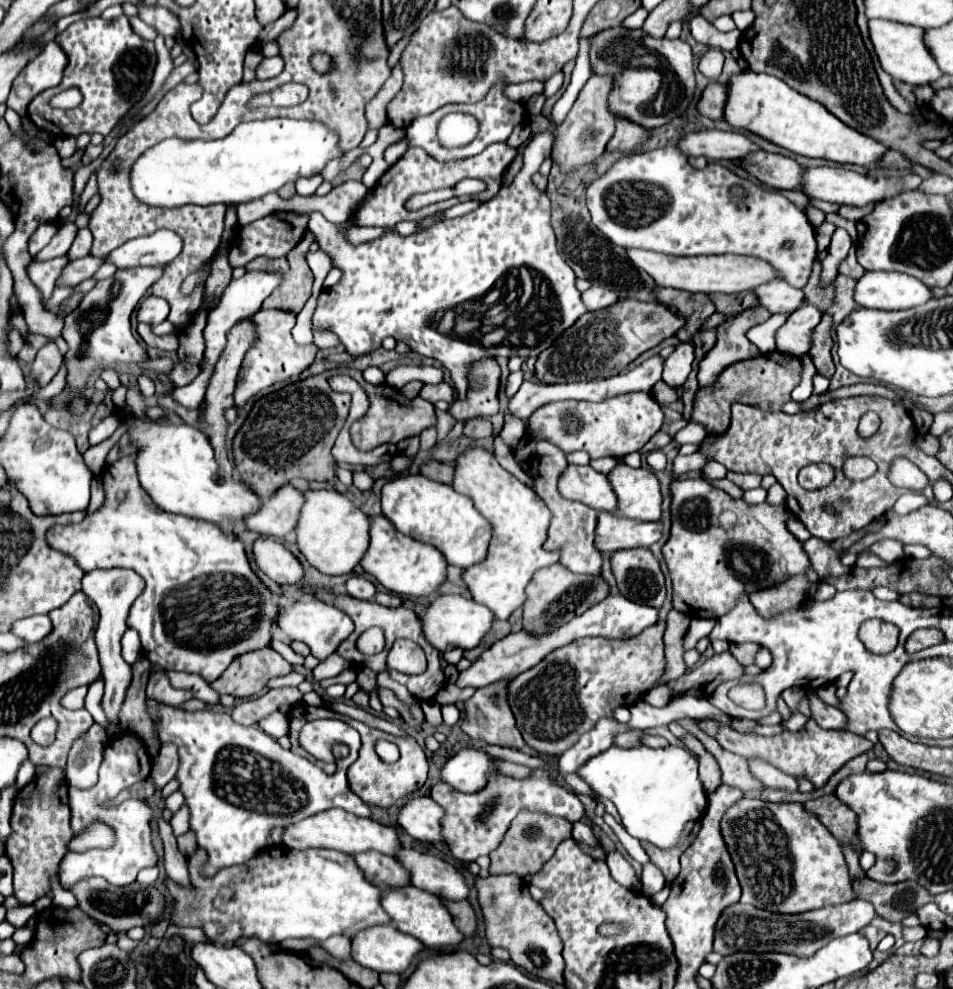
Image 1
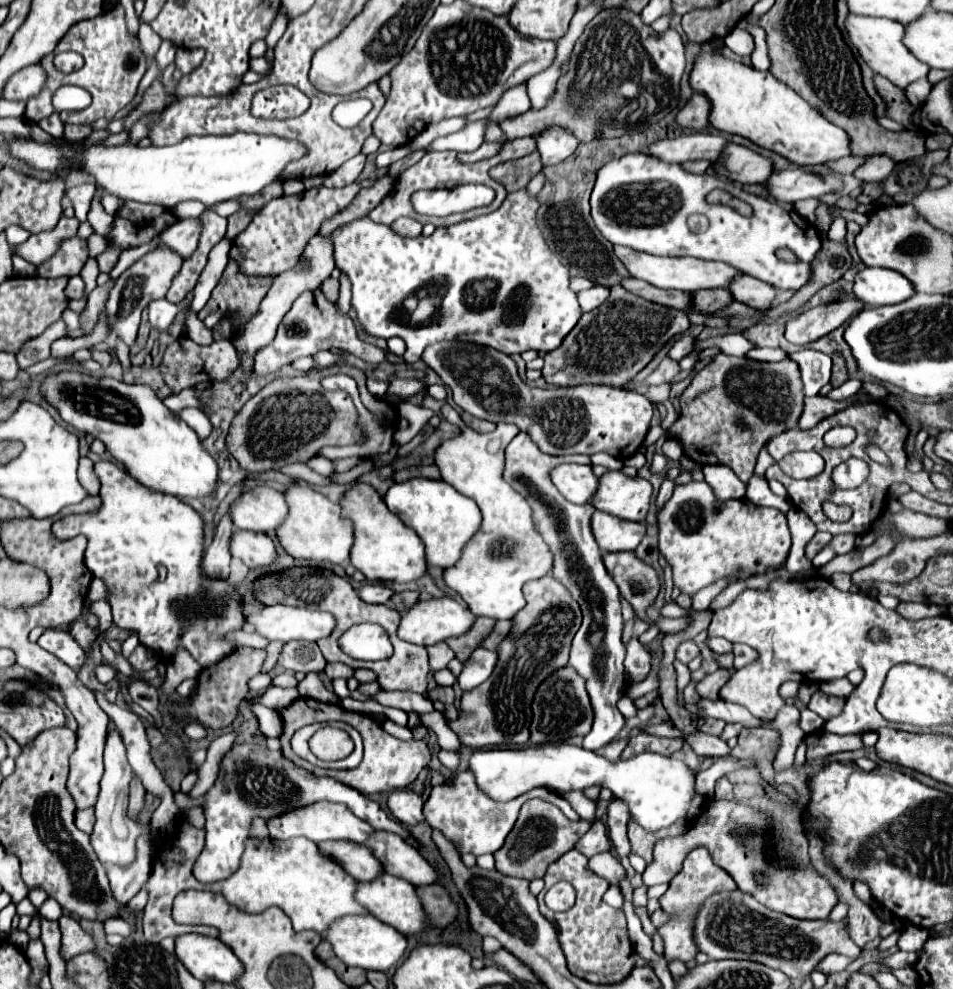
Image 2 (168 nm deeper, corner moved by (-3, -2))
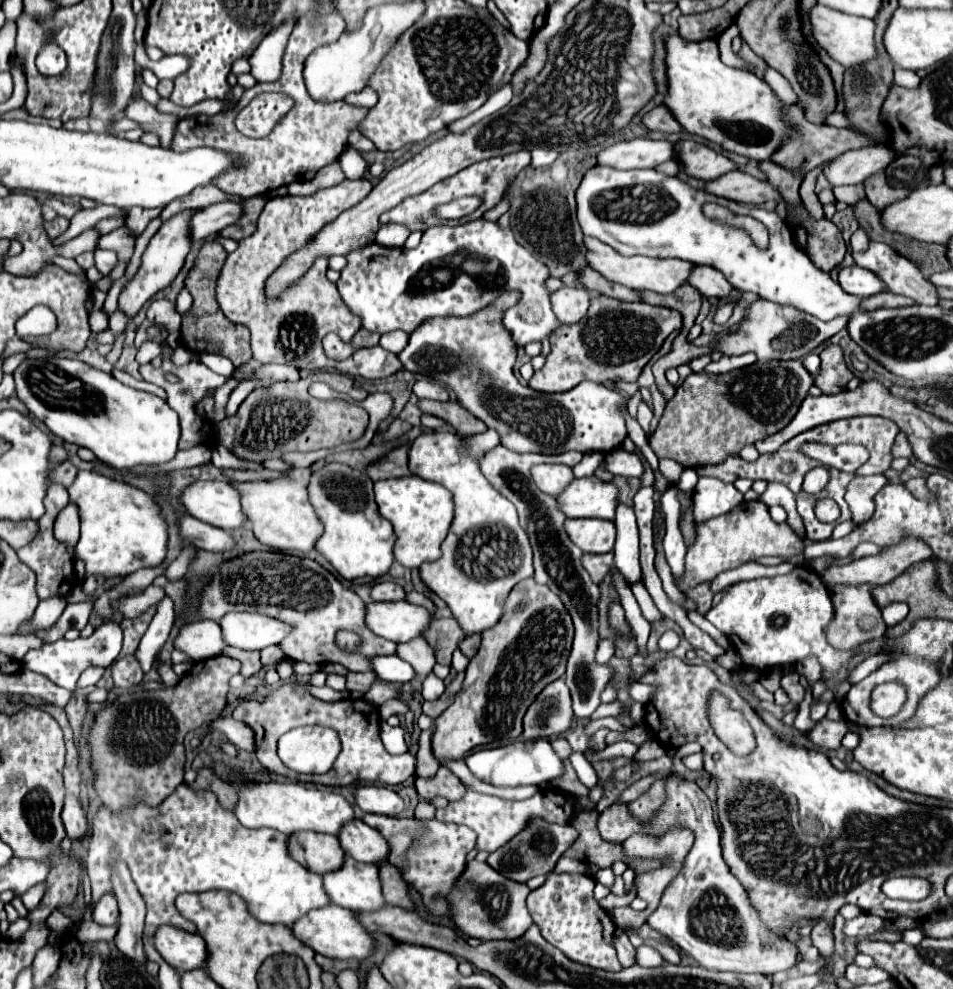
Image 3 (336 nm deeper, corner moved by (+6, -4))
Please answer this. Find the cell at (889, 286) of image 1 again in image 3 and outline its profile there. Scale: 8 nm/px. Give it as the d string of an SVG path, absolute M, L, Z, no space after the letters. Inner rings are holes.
M858 266L842 268L838 282L848 294L854 294L860 298L868 298L868 296L874 296L874 294L888 290L886 284L882 282L882 278L878 278L874 272L858 268Z

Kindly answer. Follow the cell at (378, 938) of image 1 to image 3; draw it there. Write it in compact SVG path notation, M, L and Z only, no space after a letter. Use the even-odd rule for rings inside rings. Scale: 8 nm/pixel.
M336 904L326 906L324 910L312 910L312 914L306 914L300 922L296 922L292 932L296 934L296 938L300 938L304 944L308 944L314 952L328 956L328 958L340 958L340 960L356 958L358 962L362 962L362 960L370 958L372 952L376 950L374 934L370 934L360 924L360 920L356 918L356 914L352 910L340 908Z

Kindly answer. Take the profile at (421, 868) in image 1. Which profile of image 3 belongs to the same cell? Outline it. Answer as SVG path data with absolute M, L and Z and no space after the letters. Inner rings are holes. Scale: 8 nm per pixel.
M358 818L348 822L348 826L344 826L344 830L340 830L338 840L344 846L344 852L350 854L358 862L368 862L368 864L390 862L388 860L390 846L384 840L384 836Z

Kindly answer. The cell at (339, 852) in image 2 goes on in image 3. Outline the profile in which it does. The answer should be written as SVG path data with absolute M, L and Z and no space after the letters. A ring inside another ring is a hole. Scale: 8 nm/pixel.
M292 834L288 848L292 858L316 874L340 870L346 858L338 838L332 834Z

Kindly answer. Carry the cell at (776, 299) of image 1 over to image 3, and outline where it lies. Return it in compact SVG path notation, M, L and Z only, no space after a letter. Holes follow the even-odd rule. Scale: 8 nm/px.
M696 266L696 270L692 272L692 282L690 282L696 290L700 290L702 296L706 298L730 298L734 292L734 286L726 280L726 276L716 270L716 268L708 268L708 266Z

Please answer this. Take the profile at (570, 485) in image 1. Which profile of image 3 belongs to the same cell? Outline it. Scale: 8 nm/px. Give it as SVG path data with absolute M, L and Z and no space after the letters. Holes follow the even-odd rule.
M540 464L532 468L532 478L544 494L552 494L554 498L558 498L574 480L574 474L572 468L564 464Z

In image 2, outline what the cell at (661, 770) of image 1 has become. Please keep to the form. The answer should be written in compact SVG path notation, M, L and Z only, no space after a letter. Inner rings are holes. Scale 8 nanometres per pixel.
M549 742L528 745L517 750L475 750L469 762L475 780L493 800L513 800L533 788L547 786L555 792L585 790L593 784L609 788L615 798L629 804L631 816L649 832L671 826L677 820L695 820L705 808L707 800L695 794L695 776L683 760L675 756L659 756L653 752L641 752L629 760L609 762L595 752L565 742Z

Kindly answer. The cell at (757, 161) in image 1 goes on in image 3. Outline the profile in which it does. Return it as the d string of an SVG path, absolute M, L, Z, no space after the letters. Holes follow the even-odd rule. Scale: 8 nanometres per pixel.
M694 140L678 142L678 160L684 172L692 178L700 178L712 182L728 172L738 170L738 164L726 158L724 154L712 150L706 144L698 144Z

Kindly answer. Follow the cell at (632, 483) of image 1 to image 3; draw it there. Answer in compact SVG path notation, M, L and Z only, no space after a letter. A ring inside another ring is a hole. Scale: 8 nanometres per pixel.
M598 476L576 478L560 498L560 508L568 518L604 518L614 520L620 504L620 490Z

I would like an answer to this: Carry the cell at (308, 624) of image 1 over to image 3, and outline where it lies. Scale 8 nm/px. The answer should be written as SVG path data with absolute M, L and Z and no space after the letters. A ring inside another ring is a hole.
M230 612L220 618L220 626L226 644L242 650L262 650L280 644L294 630L288 622L256 612Z

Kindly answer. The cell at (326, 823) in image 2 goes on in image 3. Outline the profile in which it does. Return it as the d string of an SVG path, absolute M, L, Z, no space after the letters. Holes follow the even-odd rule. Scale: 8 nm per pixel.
M260 782L256 786L244 786L238 792L236 818L246 828L274 828L284 834L292 832L322 832L338 834L340 828L354 818L354 810L336 792L324 792L302 782Z

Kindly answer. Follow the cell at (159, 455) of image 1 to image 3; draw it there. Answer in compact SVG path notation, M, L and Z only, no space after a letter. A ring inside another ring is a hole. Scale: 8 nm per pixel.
M48 356L44 360L26 360L22 362L16 372L16 394L26 404L26 408L42 420L48 430L76 446L90 448L98 460L116 468L116 470L130 470L134 466L152 466L152 464L166 464L178 452L178 438L180 438L180 424L178 414L154 394L134 390L124 386L114 376L96 370L80 360L64 358L64 356Z

